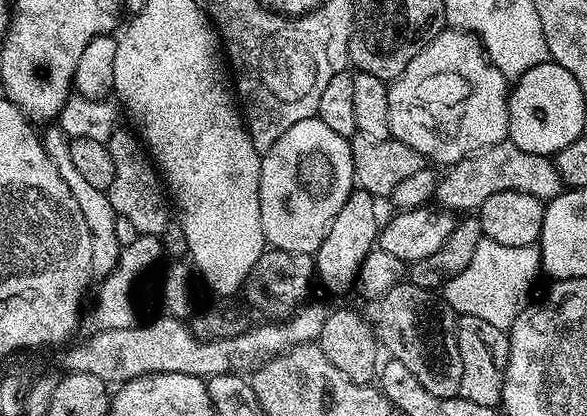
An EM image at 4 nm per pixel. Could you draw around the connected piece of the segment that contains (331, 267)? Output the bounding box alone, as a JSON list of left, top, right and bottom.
[315,189,378,291]

